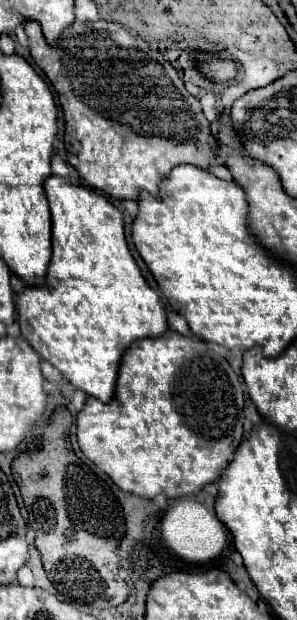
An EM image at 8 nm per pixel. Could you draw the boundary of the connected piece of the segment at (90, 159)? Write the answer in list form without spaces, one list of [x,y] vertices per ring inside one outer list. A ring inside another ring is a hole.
[[[105,20],[75,22],[63,32],[55,48],[43,40],[37,24],[25,24],[25,32],[35,64],[45,72],[59,94],[65,116],[67,160],[91,188],[117,200],[139,200],[141,192],[159,196],[161,180],[179,164],[191,164],[201,170],[211,170],[213,164],[219,164],[213,134],[199,100],[187,92],[175,68],[159,50],[151,50],[143,38]]]

